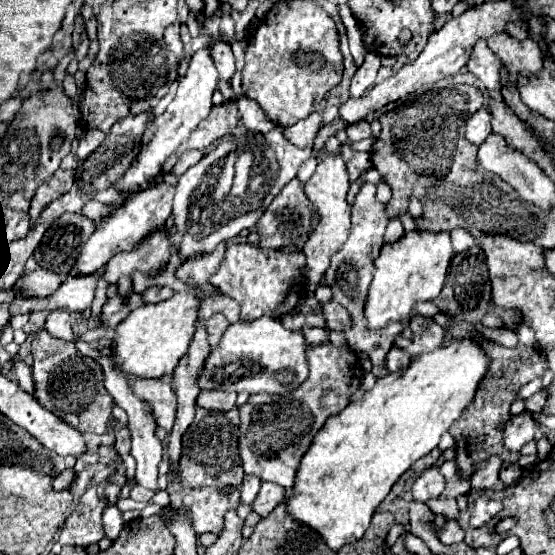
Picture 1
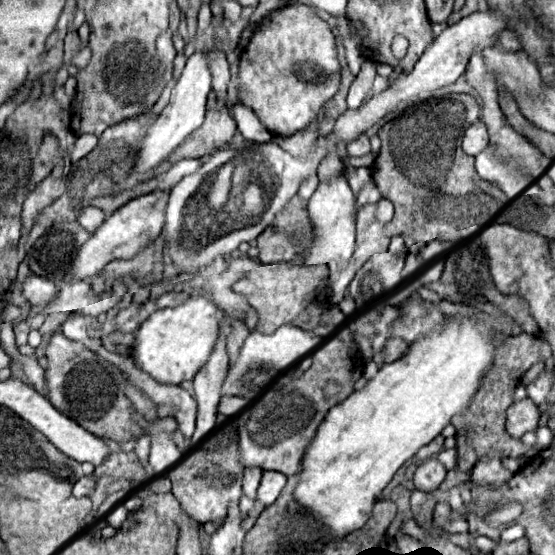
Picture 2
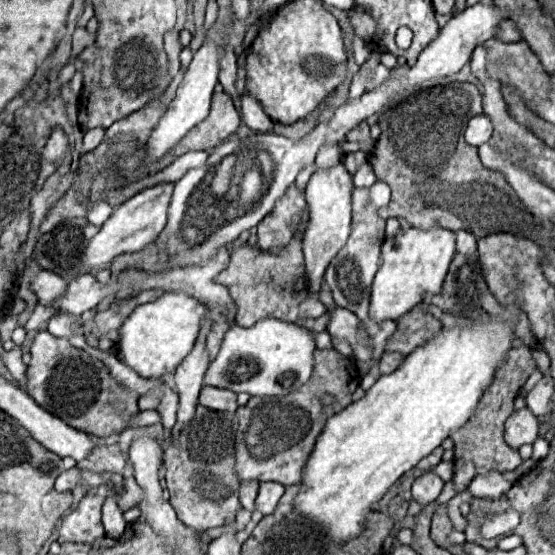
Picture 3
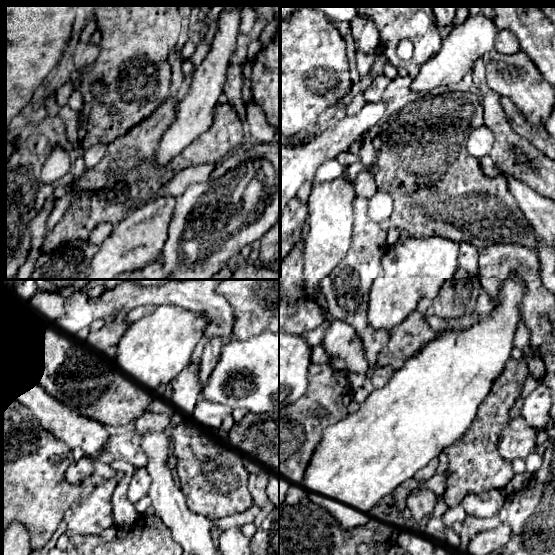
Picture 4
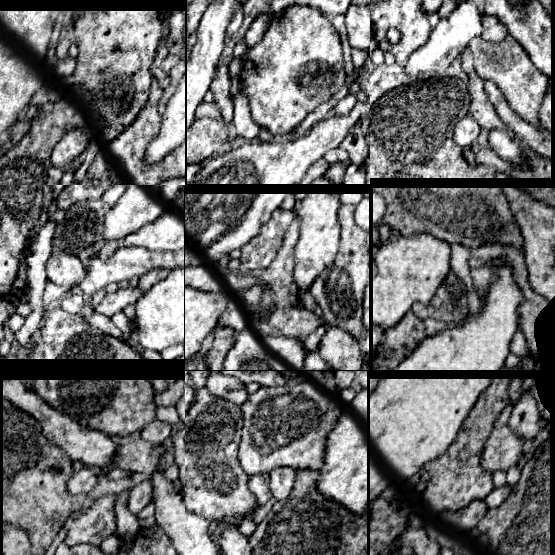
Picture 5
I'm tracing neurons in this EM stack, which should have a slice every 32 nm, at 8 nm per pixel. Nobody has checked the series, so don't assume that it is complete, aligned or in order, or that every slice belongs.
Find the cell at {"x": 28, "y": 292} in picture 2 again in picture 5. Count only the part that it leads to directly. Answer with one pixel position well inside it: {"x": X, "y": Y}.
{"x": 64, "y": 269}

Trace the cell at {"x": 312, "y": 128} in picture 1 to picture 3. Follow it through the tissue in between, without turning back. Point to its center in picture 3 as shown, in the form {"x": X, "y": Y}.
{"x": 300, "y": 130}

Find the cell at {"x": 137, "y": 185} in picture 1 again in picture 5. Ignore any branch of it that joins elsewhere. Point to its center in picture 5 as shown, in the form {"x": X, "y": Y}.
{"x": 197, "y": 77}

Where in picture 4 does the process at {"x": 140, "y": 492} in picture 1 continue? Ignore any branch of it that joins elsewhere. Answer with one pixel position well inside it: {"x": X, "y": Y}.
{"x": 141, "y": 481}

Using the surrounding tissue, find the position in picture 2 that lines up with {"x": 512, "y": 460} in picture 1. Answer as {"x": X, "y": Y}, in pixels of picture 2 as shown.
{"x": 514, "y": 448}

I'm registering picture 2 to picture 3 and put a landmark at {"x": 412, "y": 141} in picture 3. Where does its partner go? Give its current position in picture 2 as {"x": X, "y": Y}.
{"x": 412, "y": 154}

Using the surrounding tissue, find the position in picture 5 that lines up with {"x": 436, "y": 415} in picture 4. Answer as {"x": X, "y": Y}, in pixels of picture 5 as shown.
{"x": 420, "y": 427}

